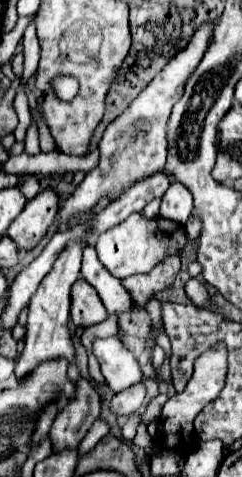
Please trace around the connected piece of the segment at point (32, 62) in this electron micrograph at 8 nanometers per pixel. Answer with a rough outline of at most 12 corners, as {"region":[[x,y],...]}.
{"region":[[31,23],[23,35],[25,69],[31,77],[39,63],[39,41]]}

